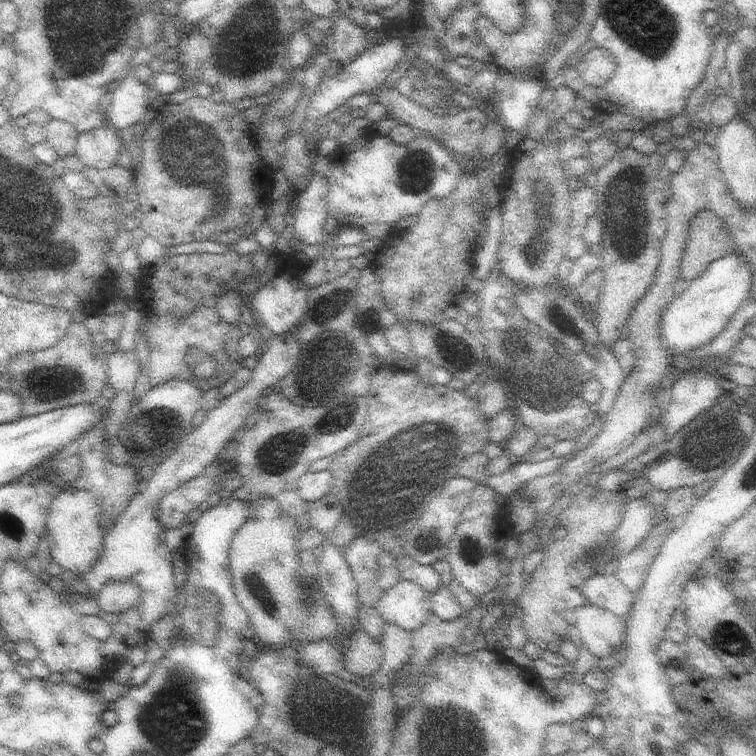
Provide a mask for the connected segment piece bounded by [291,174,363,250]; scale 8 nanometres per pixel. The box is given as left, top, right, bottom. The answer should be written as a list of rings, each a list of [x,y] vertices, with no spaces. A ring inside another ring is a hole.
[[[313,174],[311,180],[303,182],[299,186],[299,196],[295,198],[295,210],[293,210],[293,232],[295,232],[295,238],[301,242],[301,244],[323,244],[327,250],[335,250],[337,246],[351,246],[351,244],[361,244],[363,242],[363,232],[361,228],[355,228],[355,230],[339,230],[335,234],[327,234],[325,228],[331,226],[329,218],[327,218],[327,194],[329,194],[329,182],[325,176],[319,176],[319,174]]]

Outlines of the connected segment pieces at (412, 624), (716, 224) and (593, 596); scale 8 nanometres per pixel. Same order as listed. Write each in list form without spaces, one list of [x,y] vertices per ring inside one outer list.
[[[399,580],[397,586],[381,594],[377,612],[385,622],[395,624],[411,634],[413,630],[421,630],[421,626],[431,616],[431,598],[433,596],[417,584]]]
[[[713,210],[699,212],[689,226],[689,240],[681,258],[681,280],[699,278],[715,260],[735,252],[735,238]]]
[[[613,572],[591,576],[583,584],[581,594],[587,598],[587,604],[609,610],[619,618],[627,618],[637,600],[637,596],[631,594]]]

